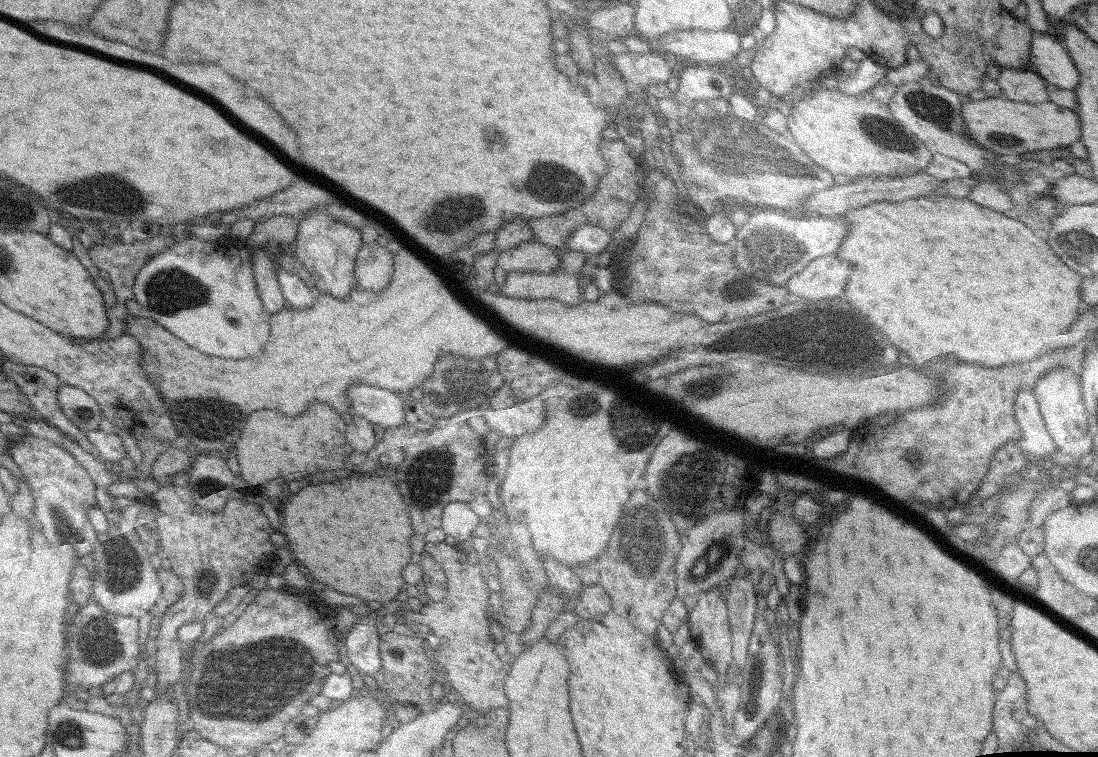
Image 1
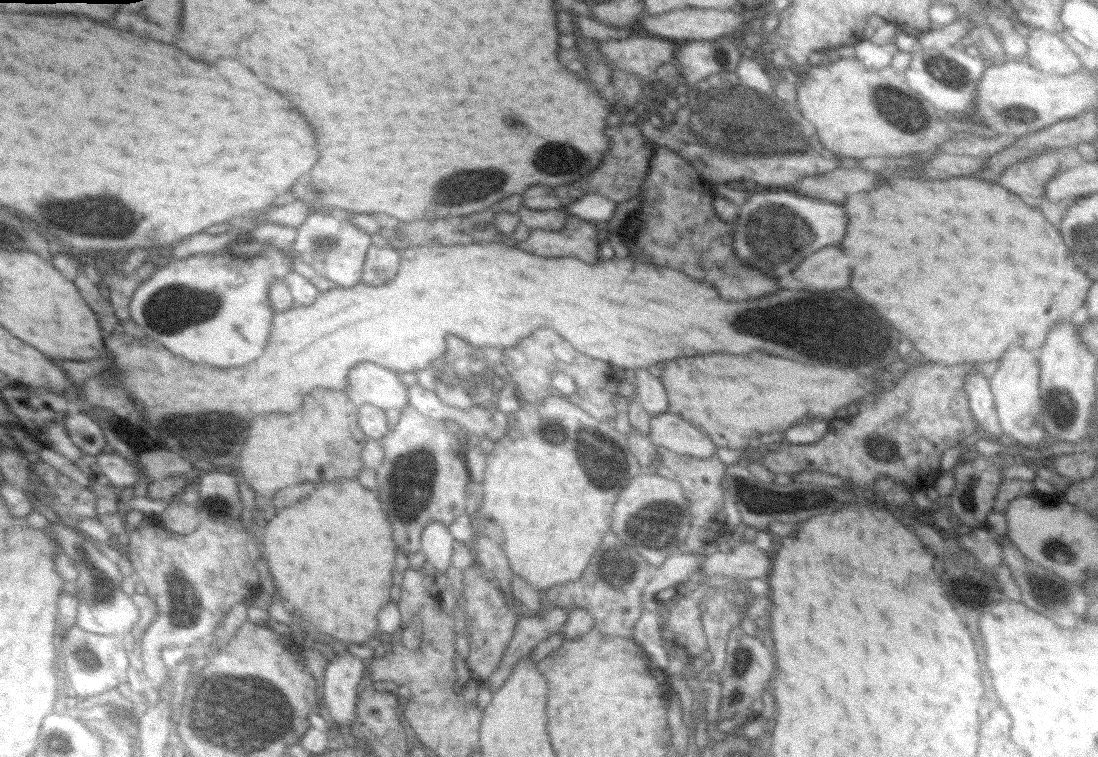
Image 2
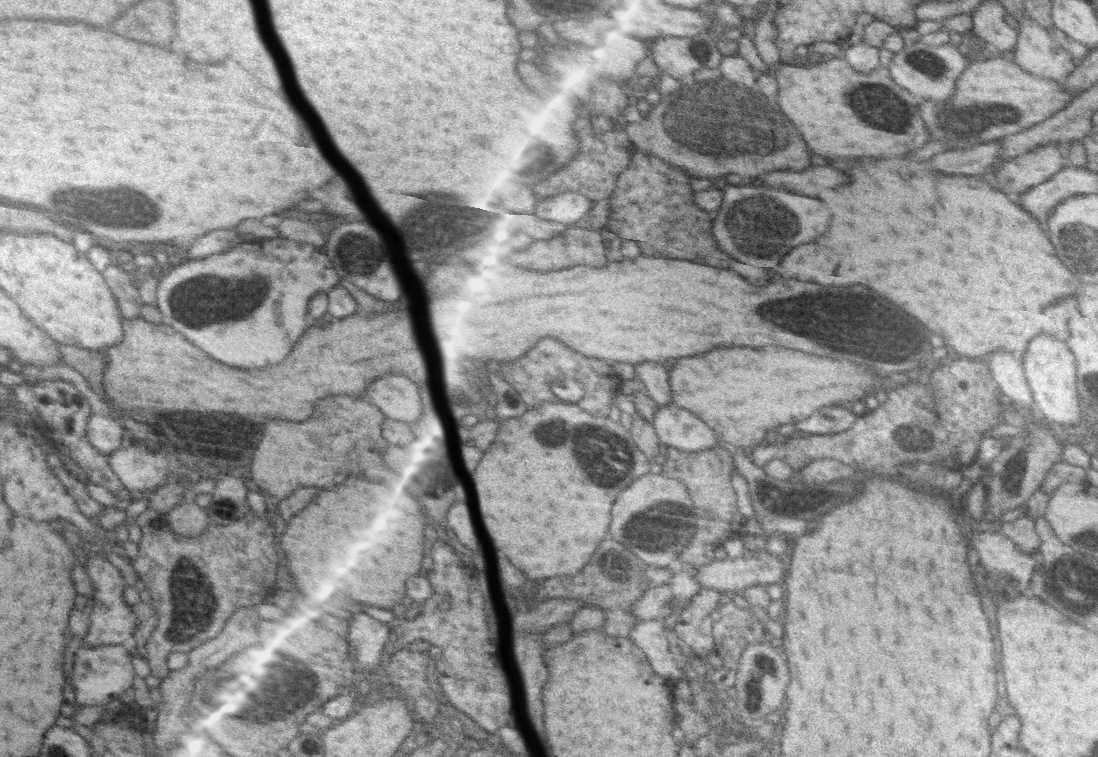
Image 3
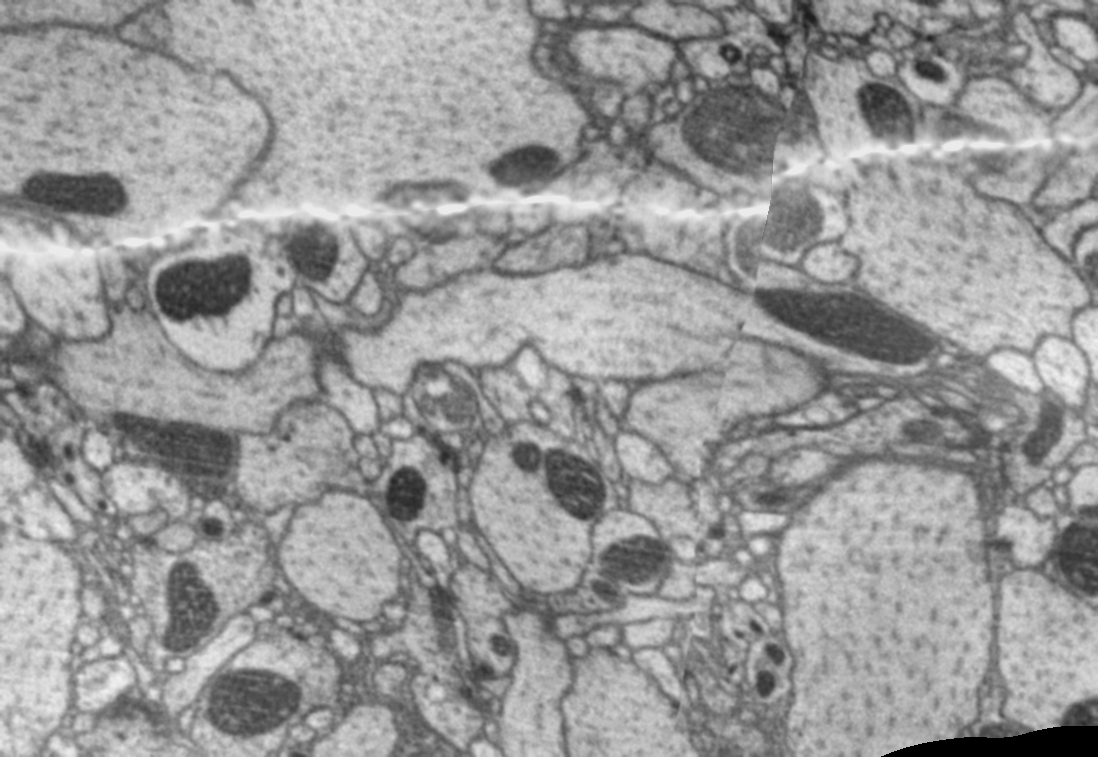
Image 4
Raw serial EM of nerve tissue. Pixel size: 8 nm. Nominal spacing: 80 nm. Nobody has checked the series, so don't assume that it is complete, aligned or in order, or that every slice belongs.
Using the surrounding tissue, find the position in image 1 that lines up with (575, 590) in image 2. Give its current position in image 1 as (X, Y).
(598, 564)

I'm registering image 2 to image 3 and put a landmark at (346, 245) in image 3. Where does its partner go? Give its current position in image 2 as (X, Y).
(307, 234)

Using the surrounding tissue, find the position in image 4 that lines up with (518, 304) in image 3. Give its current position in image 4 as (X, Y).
(501, 310)

